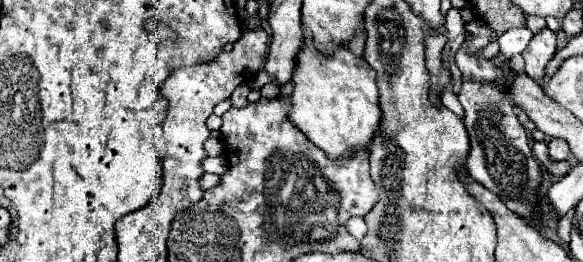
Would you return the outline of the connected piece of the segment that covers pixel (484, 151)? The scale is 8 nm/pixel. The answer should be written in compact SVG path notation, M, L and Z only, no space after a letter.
M466 34L460 50L456 52L456 66L462 72L460 104L464 108L464 124L470 134L470 156L466 162L468 174L492 190L504 204L524 220L532 220L536 190L542 182L540 166L528 146L528 134L516 116L514 100L508 92L508 82L516 76L510 68L510 58L498 54L496 58L484 58L482 50L468 54L468 46L474 40Z

